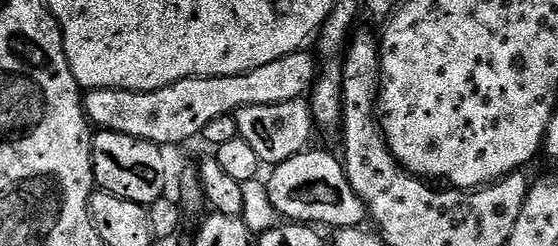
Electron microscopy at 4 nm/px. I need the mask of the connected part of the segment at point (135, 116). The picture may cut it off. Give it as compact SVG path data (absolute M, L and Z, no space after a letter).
M299 52L297 54L289 54L280 60L272 60L272 64L264 64L264 68L256 68L247 74L237 74L236 76L220 76L219 78L189 78L188 80L180 80L171 86L165 86L159 90L91 90L85 95L84 101L86 104L86 116L90 119L91 123L98 130L111 130L112 132L120 132L124 136L136 136L140 140L148 140L157 146L179 146L181 147L184 142L189 138L197 139L204 132L204 128L208 128L208 123L212 120L218 119L220 116L228 116L229 114L237 115L239 110L246 106L255 106L256 104L284 104L285 102L297 102L305 99L312 90L316 79L319 77L320 66L319 63L314 63L314 58L307 52Z

